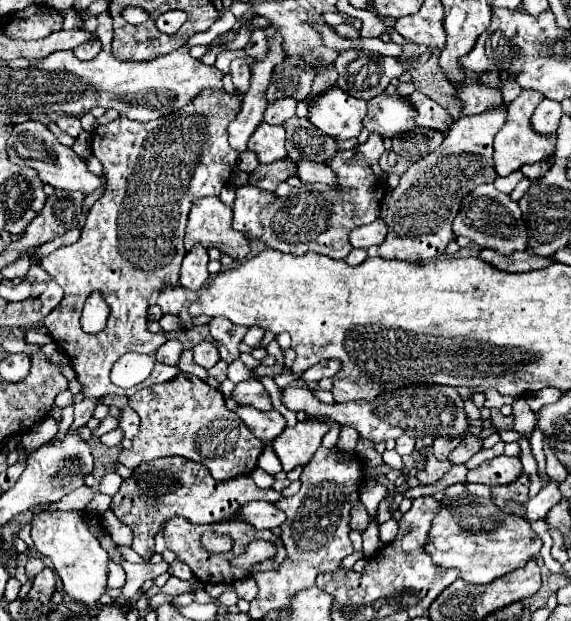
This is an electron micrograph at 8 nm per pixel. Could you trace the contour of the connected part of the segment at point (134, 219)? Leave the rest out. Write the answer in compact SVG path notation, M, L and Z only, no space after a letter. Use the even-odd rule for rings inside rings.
M205 88L185 108L181 108L169 116L163 116L159 120L135 122L135 120L119 116L113 122L109 122L105 126L97 126L93 130L91 150L93 150L93 156L97 156L105 168L107 190L93 204L89 216L87 216L87 222L81 230L81 238L75 244L63 246L41 260L41 268L49 276L53 276L53 280L65 292L61 304L53 312L49 312L43 320L39 320L37 324L19 328L23 334L33 330L33 328L47 328L49 330L53 340L69 356L71 366L77 374L77 380L83 384L85 398L103 398L111 392L131 396L147 386L167 382L179 374L176 366L157 364L143 384L130 389L117 388L109 380L109 370L123 354L127 354L127 352L139 352L139 354L157 352L157 348L167 342L165 334L151 334L147 330L149 296L155 290L161 292L163 288L177 288L179 286L179 268L181 268L181 260L185 256L183 234L185 234L185 222L187 222L191 202L195 198L201 198L201 196L217 196L237 168L239 152L233 150L227 142L227 126L239 114L241 102L243 102L243 96L237 90L233 94L229 94L225 90ZM93 290L99 290L103 294L105 302L109 304L111 314L109 314L107 326L101 332L85 334L79 326L79 318L81 318L83 304Z

